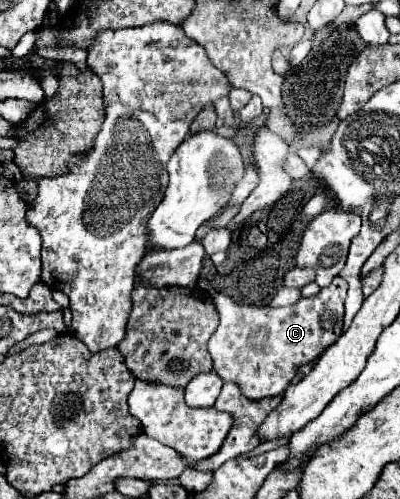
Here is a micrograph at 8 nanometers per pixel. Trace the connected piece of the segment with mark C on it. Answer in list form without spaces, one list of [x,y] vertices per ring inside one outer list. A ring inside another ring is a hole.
[[[334,277],[332,285],[318,295],[278,309],[236,305],[226,295],[214,295],[214,305],[220,315],[220,325],[208,341],[214,373],[224,381],[236,381],[242,393],[254,401],[282,395],[302,365],[314,363],[318,355],[338,341],[346,289],[346,281]]]

